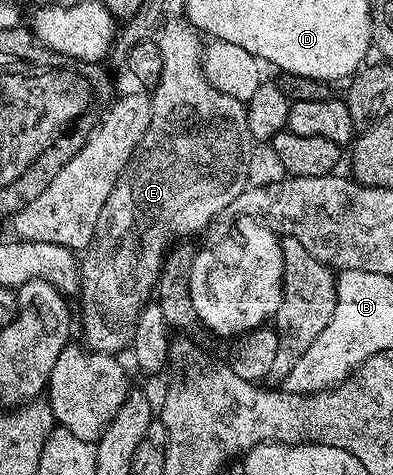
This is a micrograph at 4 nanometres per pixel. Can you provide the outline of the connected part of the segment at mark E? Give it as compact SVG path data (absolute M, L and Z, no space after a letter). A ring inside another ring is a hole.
M187 21L172 22L165 22L158 35L162 73L150 95L150 129L146 129L139 150L122 169L110 197L106 197L96 237L78 267L78 296L84 306L83 342L89 351L116 355L131 344L138 317L153 298L164 257L174 241L192 237L188 235L199 231L207 232L250 183L248 174L252 171L254 140L248 132L248 108L241 100L230 97L230 93L222 93L210 85L205 77L201 32Z

